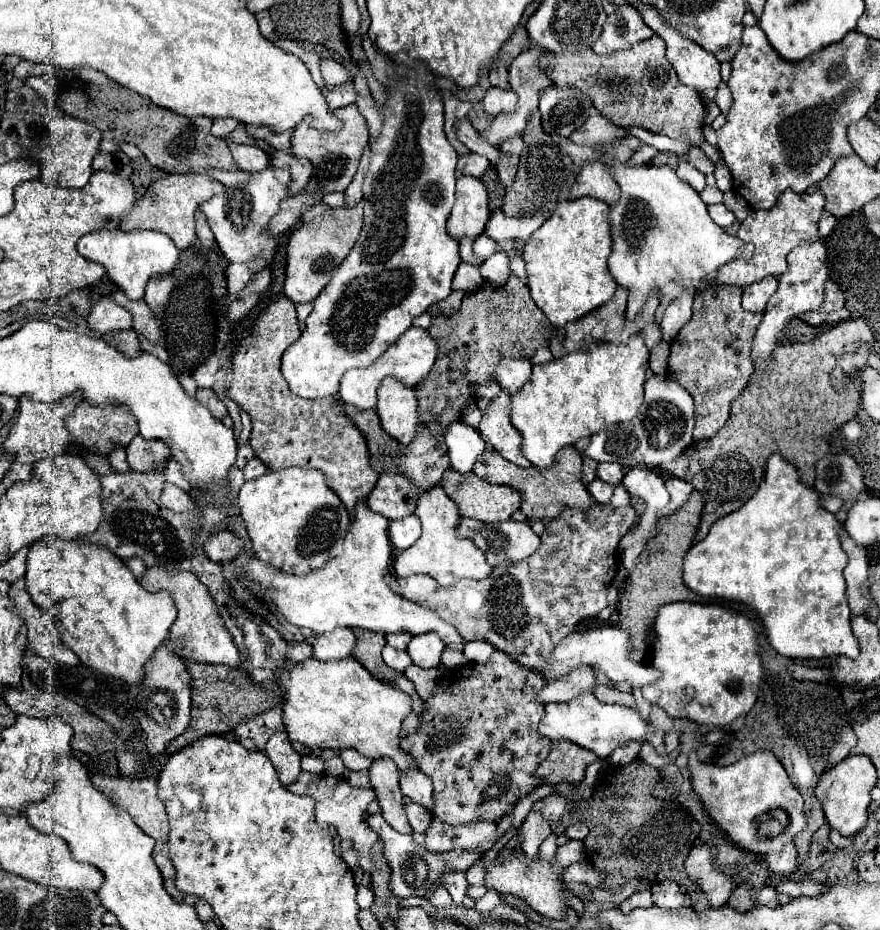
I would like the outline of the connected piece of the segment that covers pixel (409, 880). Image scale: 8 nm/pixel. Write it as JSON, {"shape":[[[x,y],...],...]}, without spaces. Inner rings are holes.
{"shape":[[[381,813],[369,815],[367,821],[369,821],[369,827],[383,841],[383,857],[387,859],[387,863],[391,867],[389,887],[391,887],[395,897],[411,897],[411,895],[423,897],[423,895],[427,895],[429,887],[443,873],[447,873],[447,871],[467,871],[473,863],[477,863],[485,855],[479,849],[467,849],[467,851],[455,849],[455,851],[447,851],[447,853],[433,853],[433,851],[427,851],[423,845],[417,845],[411,835],[401,835],[395,829],[391,829],[391,825],[381,817]]]}

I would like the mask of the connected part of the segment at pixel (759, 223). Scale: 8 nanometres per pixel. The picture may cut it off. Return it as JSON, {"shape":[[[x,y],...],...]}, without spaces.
{"shape":[[[783,191],[775,209],[771,211],[751,211],[747,219],[741,223],[737,237],[743,241],[749,241],[755,245],[753,257],[745,261],[731,261],[723,265],[717,273],[715,287],[725,287],[725,285],[735,285],[735,287],[747,287],[751,283],[761,281],[767,275],[779,277],[787,271],[787,255],[793,247],[801,245],[803,241],[813,241],[819,239],[817,233],[817,221],[825,213],[825,197],[823,193],[799,194],[793,191]]]}

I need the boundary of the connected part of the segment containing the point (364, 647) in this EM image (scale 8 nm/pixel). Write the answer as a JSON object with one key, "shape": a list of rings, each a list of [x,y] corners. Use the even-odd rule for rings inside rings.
{"shape":[[[353,629],[355,633],[355,647],[353,647],[353,655],[357,661],[361,661],[361,665],[365,665],[369,669],[371,675],[391,683],[395,679],[395,671],[387,669],[387,665],[381,659],[381,649],[387,645],[385,635],[379,633],[371,633],[367,629]]]}

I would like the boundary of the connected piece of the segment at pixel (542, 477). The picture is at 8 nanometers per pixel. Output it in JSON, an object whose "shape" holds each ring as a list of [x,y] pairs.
{"shape":[[[571,445],[559,449],[553,465],[547,469],[517,467],[517,465],[509,463],[507,459],[503,459],[495,449],[491,449],[477,457],[473,473],[479,475],[481,479],[485,479],[487,483],[499,483],[499,485],[509,485],[509,487],[517,489],[521,495],[521,511],[523,511],[523,515],[527,515],[527,519],[549,521],[549,519],[555,519],[565,507],[587,509],[595,503],[591,499],[591,495],[587,493],[587,487],[581,483],[581,453]]]}

